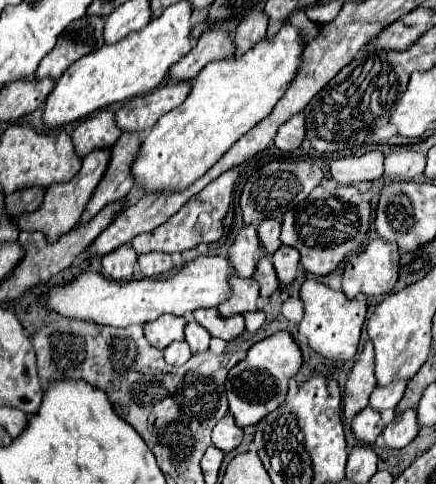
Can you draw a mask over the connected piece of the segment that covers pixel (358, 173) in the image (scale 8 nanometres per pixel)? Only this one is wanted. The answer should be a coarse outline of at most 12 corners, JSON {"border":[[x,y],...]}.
{"border":[[383,152],[339,158],[331,176],[339,184],[379,180]]}

